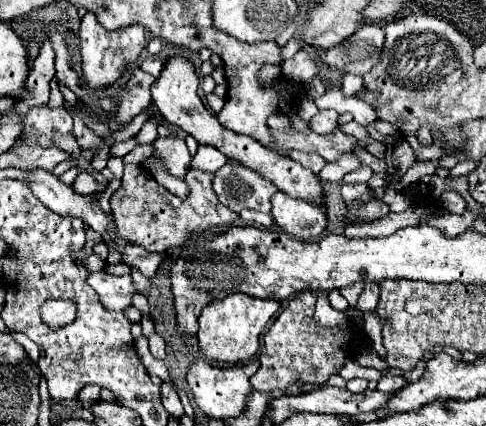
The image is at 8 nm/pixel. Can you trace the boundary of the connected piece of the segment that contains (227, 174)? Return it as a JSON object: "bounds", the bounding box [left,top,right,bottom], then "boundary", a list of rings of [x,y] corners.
{"bounds":[214,163,278,213],"boundary":[[[226,163],[214,173],[214,191],[222,205],[230,211],[254,209],[270,213],[270,199],[278,191],[270,181],[264,181],[256,171],[242,165]]]}

